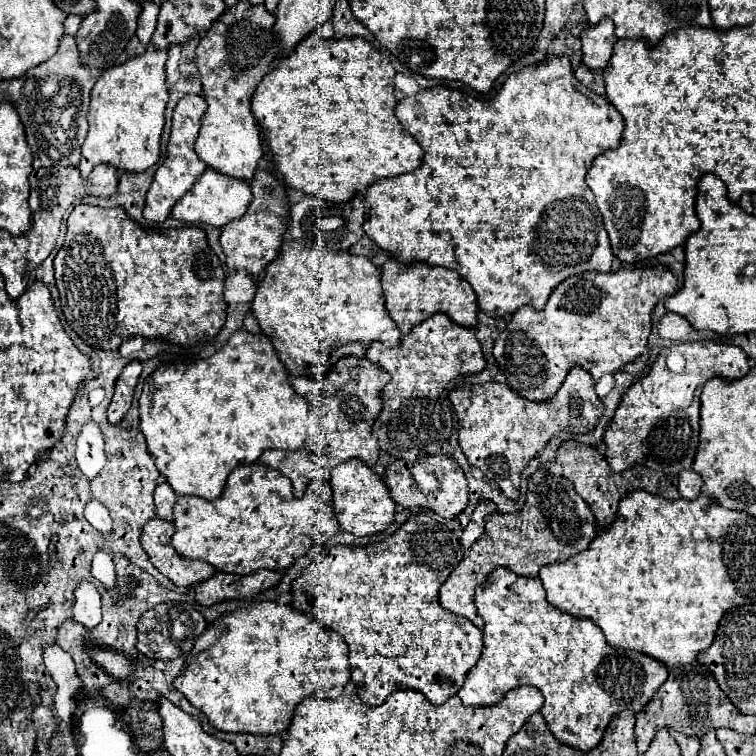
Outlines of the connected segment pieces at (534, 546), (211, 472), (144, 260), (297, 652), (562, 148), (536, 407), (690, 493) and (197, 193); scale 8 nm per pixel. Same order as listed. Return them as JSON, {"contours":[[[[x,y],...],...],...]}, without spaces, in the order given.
{"contours":[[[[538,468],[528,478],[528,494],[522,510],[512,514],[494,512],[488,516],[482,538],[470,546],[462,562],[442,584],[440,604],[458,616],[466,616],[476,626],[482,626],[482,618],[474,608],[474,588],[482,584],[494,568],[506,566],[520,576],[538,576],[538,570],[544,564],[566,560],[586,550],[594,536],[596,518],[590,506],[576,494],[572,482],[564,476],[552,474],[546,468]]],[[[240,330],[236,334],[230,336],[230,340],[210,358],[210,360],[196,360],[192,364],[166,364],[162,362],[158,366],[158,370],[148,376],[148,380],[144,380],[144,390],[142,396],[138,400],[138,408],[140,408],[140,432],[146,438],[148,444],[148,452],[154,456],[156,460],[156,468],[160,470],[160,474],[166,476],[168,484],[174,488],[176,494],[184,494],[184,496],[200,496],[206,500],[214,500],[222,494],[224,486],[226,486],[226,478],[228,474],[238,466],[238,464],[252,464],[260,458],[260,454],[266,448],[278,448],[278,450],[298,450],[302,448],[302,444],[310,438],[314,438],[318,434],[318,424],[322,422],[322,414],[312,414],[312,406],[308,404],[308,400],[304,400],[302,396],[296,394],[294,388],[290,388],[288,378],[286,378],[286,370],[282,366],[282,362],[276,356],[276,350],[272,348],[270,340],[264,334],[250,334],[248,330]]],[[[78,204],[72,214],[68,216],[68,228],[66,228],[66,236],[64,236],[64,244],[60,248],[60,300],[62,300],[62,312],[68,320],[68,324],[72,326],[72,330],[92,348],[104,348],[104,350],[118,350],[120,344],[130,338],[130,336],[144,336],[144,338],[168,338],[176,344],[182,346],[194,346],[198,342],[208,342],[210,338],[214,338],[224,320],[226,320],[226,302],[222,296],[224,290],[224,268],[218,260],[216,254],[210,252],[210,246],[206,242],[206,232],[202,228],[196,226],[184,226],[184,228],[168,228],[166,232],[150,232],[146,228],[142,228],[136,220],[132,220],[124,208],[102,208],[102,206],[90,206],[90,204]]],[[[250,602],[248,606],[242,606],[230,614],[224,614],[220,616],[218,620],[214,620],[204,634],[200,634],[196,638],[196,644],[192,648],[192,660],[188,662],[186,670],[180,672],[180,676],[174,680],[174,688],[178,692],[182,692],[190,704],[194,704],[198,710],[202,710],[210,724],[222,732],[250,732],[250,734],[278,734],[280,730],[286,730],[290,726],[290,720],[292,720],[292,714],[294,714],[294,708],[304,700],[304,698],[310,698],[314,692],[322,692],[324,696],[312,696],[312,698],[320,698],[320,700],[328,700],[328,698],[338,698],[342,692],[344,692],[344,686],[346,682],[350,680],[350,664],[348,664],[348,644],[344,642],[344,638],[330,630],[330,628],[324,628],[320,622],[314,620],[312,614],[308,612],[300,612],[296,610],[292,604],[280,604],[280,602]]],[[[554,56],[540,64],[524,66],[514,76],[510,74],[492,100],[478,100],[466,92],[460,92],[460,90],[454,90],[448,86],[434,86],[434,88],[420,90],[418,94],[402,98],[398,102],[396,118],[424,148],[424,158],[422,158],[422,166],[418,166],[416,170],[412,170],[408,174],[392,176],[392,178],[380,178],[380,180],[376,180],[376,184],[370,184],[364,194],[364,208],[366,208],[364,232],[380,248],[388,250],[394,258],[398,258],[404,264],[420,260],[430,266],[444,266],[444,268],[456,270],[474,288],[474,292],[478,296],[478,306],[488,316],[506,316],[524,304],[530,304],[536,310],[542,310],[550,292],[556,288],[556,284],[560,284],[568,276],[574,276],[574,274],[580,274],[586,270],[610,272],[614,254],[610,248],[606,228],[602,224],[602,216],[594,204],[594,194],[588,188],[584,176],[586,176],[592,160],[600,152],[606,152],[608,148],[616,148],[620,144],[624,120],[622,120],[622,114],[606,98],[592,98],[592,92],[574,76],[574,68],[572,68],[568,56]]],[[[570,368],[558,392],[546,402],[524,400],[500,382],[456,386],[448,398],[460,420],[460,448],[468,462],[480,468],[488,480],[494,480],[510,500],[518,498],[522,468],[554,434],[590,432],[602,416],[602,402],[594,392],[594,378],[584,368]]],[[[690,468],[690,470],[682,470],[678,474],[678,484],[680,484],[680,496],[692,500],[692,498],[698,498],[698,494],[700,494],[702,478],[700,478],[700,474],[696,474]]],[[[208,168],[198,180],[196,184],[174,204],[172,208],[172,216],[180,222],[204,222],[204,224],[212,224],[212,226],[224,226],[234,218],[240,218],[248,204],[252,200],[252,192],[250,192],[250,182],[244,182],[240,178],[232,178],[220,172],[214,172],[212,168]]]]}

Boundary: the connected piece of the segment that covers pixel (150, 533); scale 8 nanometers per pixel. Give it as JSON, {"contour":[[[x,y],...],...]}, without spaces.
{"contour":[[[152,518],[142,528],[142,546],[152,564],[168,576],[176,586],[194,586],[200,580],[208,580],[214,574],[214,566],[200,560],[188,560],[172,546],[174,524],[170,520]]]}

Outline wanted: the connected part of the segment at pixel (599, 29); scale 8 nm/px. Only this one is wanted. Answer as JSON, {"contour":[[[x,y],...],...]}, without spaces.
{"contour":[[[602,18],[594,26],[586,26],[580,34],[582,40],[582,60],[592,70],[602,70],[610,56],[612,56],[612,44],[616,42],[614,34],[614,22],[610,18]]]}

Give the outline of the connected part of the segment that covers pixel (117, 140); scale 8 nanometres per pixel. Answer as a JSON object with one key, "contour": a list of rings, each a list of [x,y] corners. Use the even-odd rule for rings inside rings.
{"contour":[[[148,44],[144,54],[128,58],[124,64],[106,70],[98,78],[90,94],[90,128],[82,146],[82,160],[78,164],[82,178],[86,178],[88,172],[102,162],[130,172],[142,172],[158,162],[164,108],[168,104],[166,60],[166,50],[158,50],[156,46]]]}

